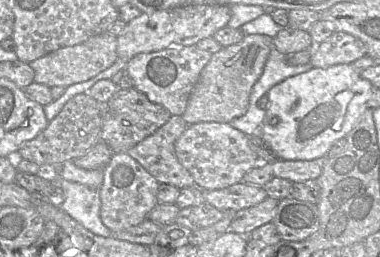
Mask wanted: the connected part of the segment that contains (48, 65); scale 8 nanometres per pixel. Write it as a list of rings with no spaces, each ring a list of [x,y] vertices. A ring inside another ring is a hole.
[[[107,31],[93,36],[85,42],[60,48],[29,63],[34,71],[34,82],[48,87],[63,86],[83,82],[109,68],[117,59],[117,36]]]

